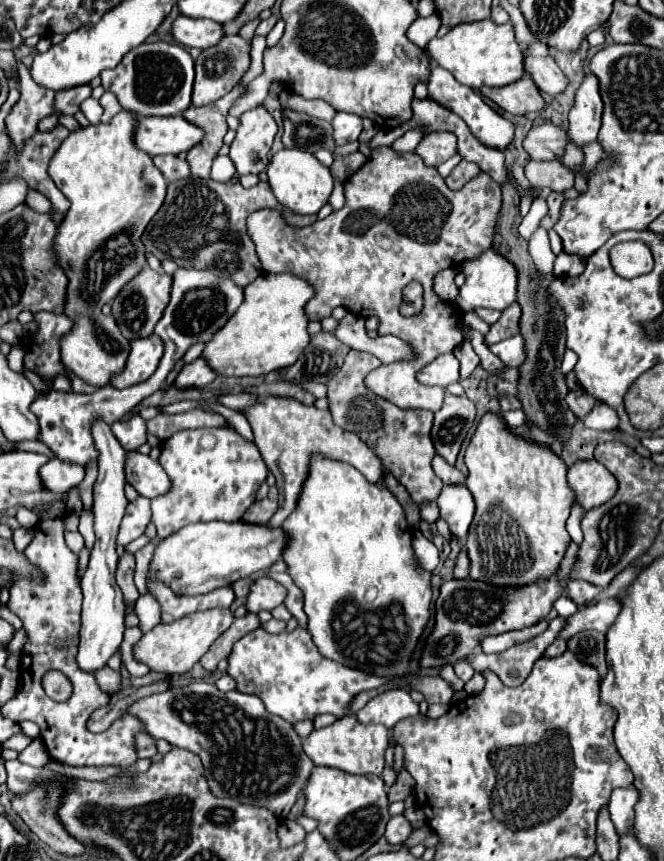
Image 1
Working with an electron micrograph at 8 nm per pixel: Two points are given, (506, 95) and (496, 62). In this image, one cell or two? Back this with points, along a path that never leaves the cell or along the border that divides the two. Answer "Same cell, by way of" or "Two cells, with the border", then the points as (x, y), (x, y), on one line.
Two cells, with the border (479, 91), (482, 87), (485, 86), (508, 86), (509, 84), (512, 84), (513, 82), (519, 80), (519, 78), (522, 78), (525, 74)

